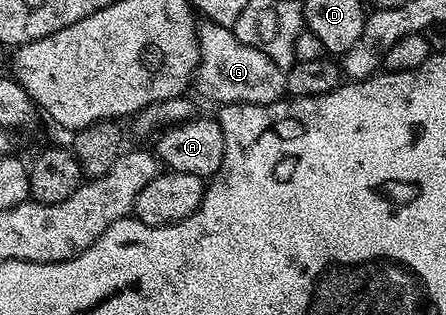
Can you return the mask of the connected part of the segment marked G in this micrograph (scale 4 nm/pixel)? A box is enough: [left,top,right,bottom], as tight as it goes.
[193,20,287,104]

